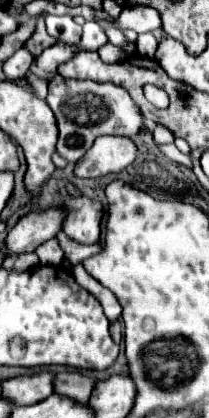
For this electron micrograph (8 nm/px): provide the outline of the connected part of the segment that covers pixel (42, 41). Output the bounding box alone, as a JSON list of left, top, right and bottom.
[24,18,58,58]

